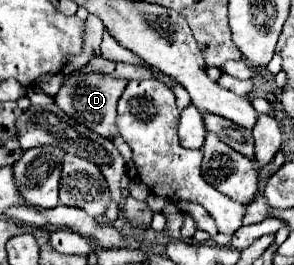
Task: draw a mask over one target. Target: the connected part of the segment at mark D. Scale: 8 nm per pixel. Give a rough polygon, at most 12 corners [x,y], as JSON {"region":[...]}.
{"region":[[71,72],[55,104],[83,126],[117,134],[127,80]]}

